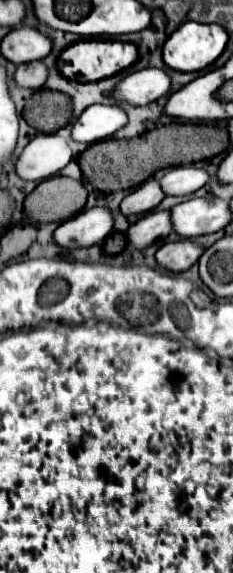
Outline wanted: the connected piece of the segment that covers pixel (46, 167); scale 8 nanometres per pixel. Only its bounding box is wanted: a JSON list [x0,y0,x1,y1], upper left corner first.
[16,134,72,180]

